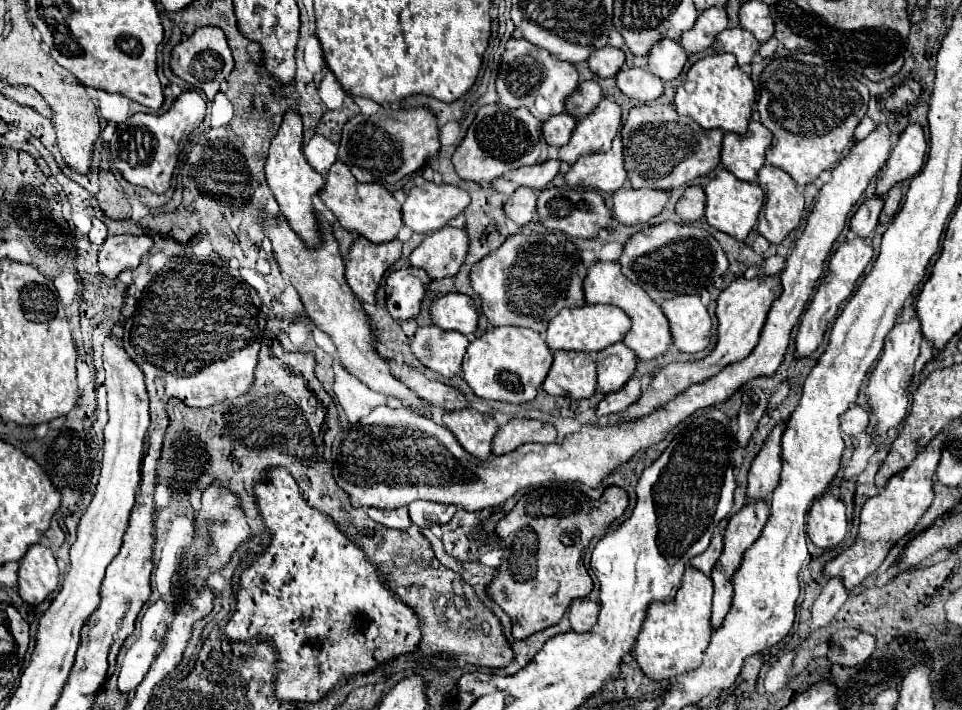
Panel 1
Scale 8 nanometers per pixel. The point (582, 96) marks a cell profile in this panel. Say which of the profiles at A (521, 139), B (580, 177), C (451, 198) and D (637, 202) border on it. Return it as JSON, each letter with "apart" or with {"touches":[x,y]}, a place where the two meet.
{"A":"apart","B":"apart","C":"apart","D":"apart"}

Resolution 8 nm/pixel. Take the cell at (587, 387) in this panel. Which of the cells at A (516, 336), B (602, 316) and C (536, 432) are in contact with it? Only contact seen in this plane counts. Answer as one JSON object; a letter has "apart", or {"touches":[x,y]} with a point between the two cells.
{"A":{"touches":[547,371]},"B":{"touches":[574,350]},"C":"apart"}

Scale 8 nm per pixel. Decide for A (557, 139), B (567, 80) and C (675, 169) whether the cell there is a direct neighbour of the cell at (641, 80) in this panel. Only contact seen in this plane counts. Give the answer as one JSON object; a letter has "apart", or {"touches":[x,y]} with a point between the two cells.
{"A":"apart","B":"apart","C":{"touches":[647,103]}}

